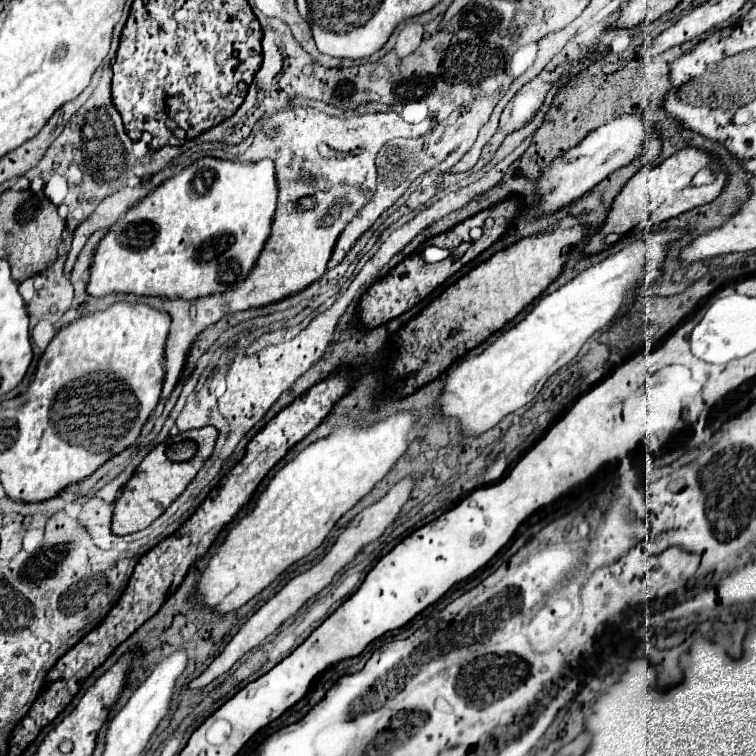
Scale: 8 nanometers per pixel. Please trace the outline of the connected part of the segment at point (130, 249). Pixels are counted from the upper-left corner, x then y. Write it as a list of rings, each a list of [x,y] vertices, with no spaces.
[[[205,157],[195,161],[179,175],[161,183],[109,229],[95,251],[87,293],[93,297],[105,297],[109,293],[133,293],[155,295],[163,299],[199,299],[237,289],[237,285],[257,263],[269,239],[277,207],[277,191],[275,165],[271,159],[239,163]]]

